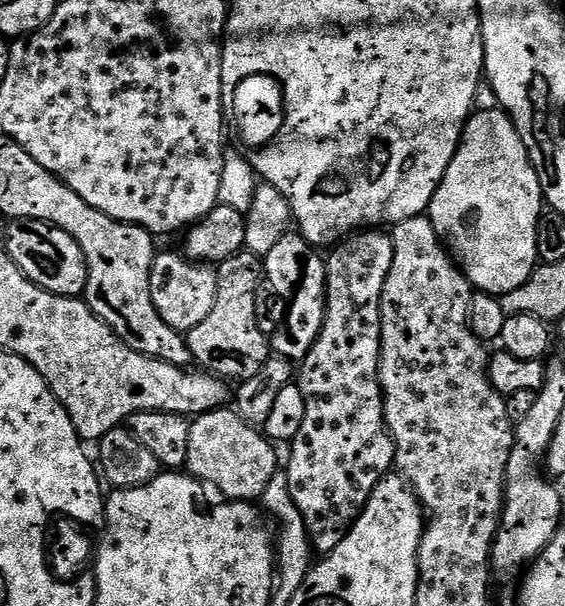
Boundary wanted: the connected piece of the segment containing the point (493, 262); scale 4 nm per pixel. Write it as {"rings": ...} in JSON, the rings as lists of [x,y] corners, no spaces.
{"rings":[[[475,110],[466,122],[462,140],[452,157],[452,165],[448,165],[444,181],[440,181],[430,202],[428,218],[471,288],[501,297],[512,293],[512,289],[520,289],[520,285],[524,285],[524,281],[528,281],[539,266],[536,225],[544,210],[544,200],[542,182],[516,125],[505,111],[493,110]]]}

